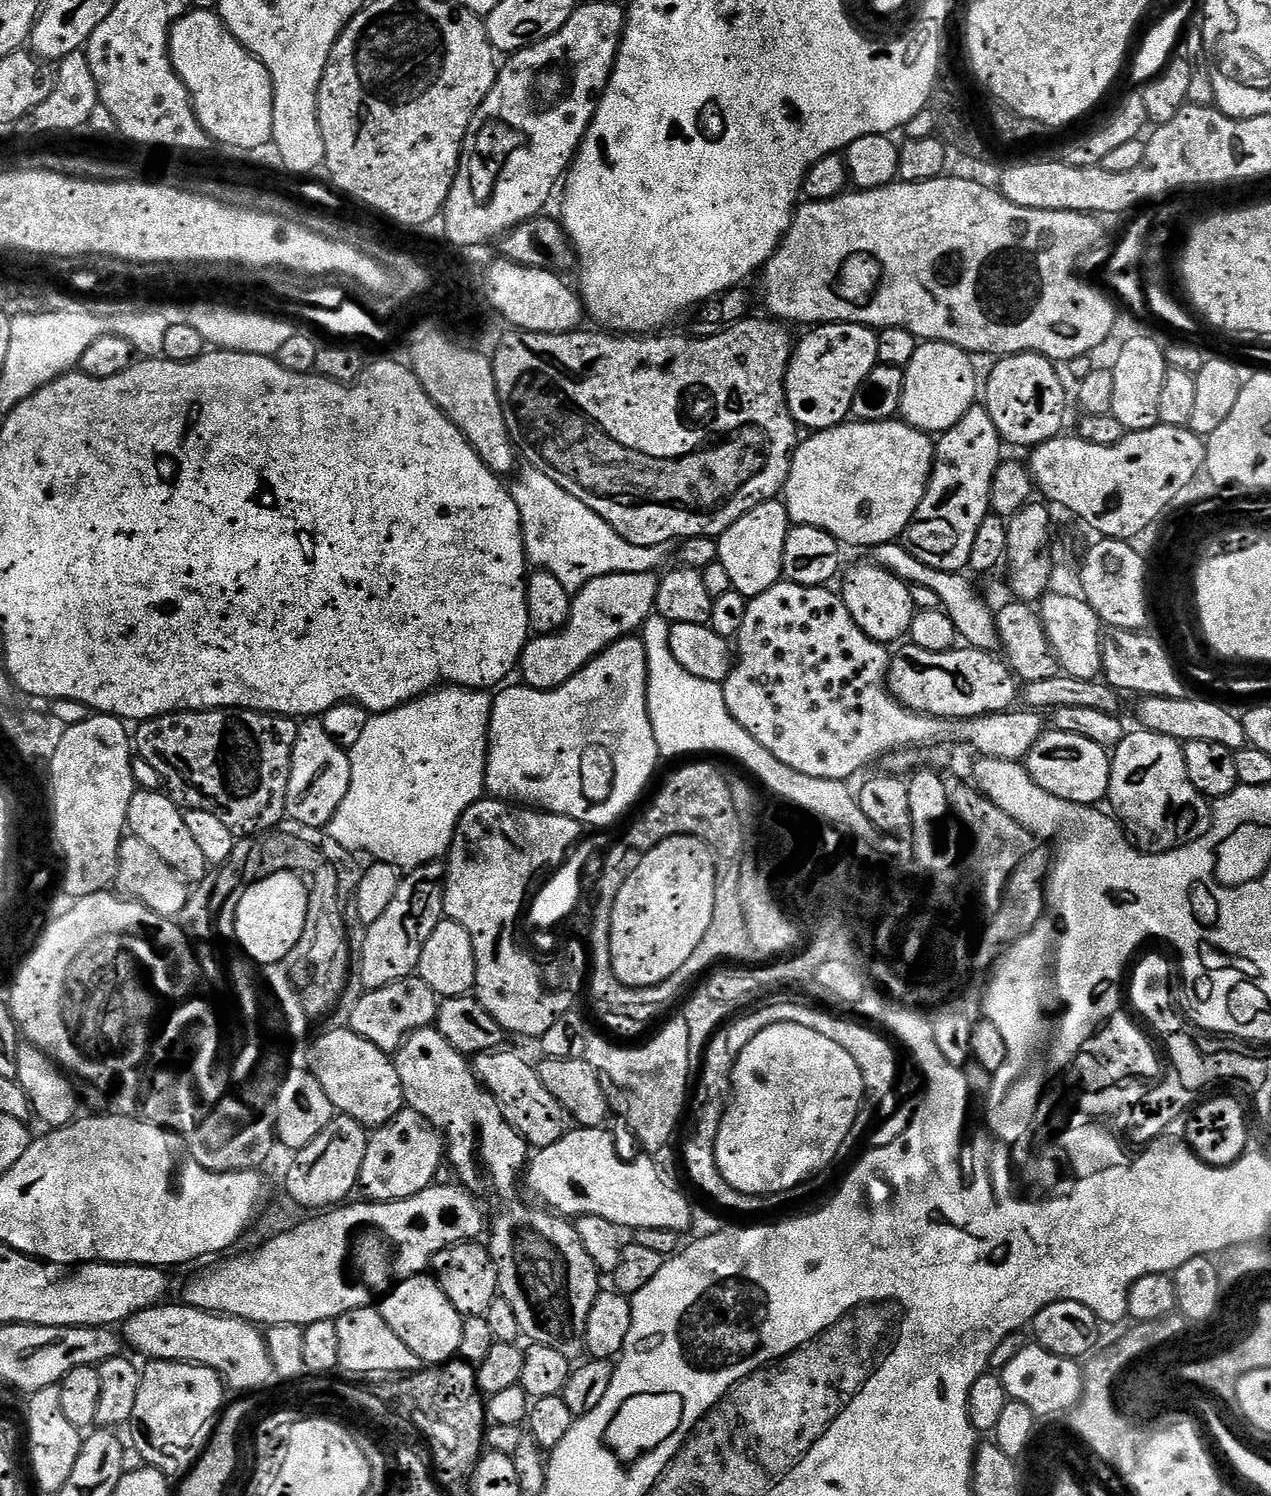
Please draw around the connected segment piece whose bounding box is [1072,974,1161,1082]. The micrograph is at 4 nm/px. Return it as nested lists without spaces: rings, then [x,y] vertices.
[[[1120,974],[1120,988],[1112,988],[1112,996],[1114,996],[1114,1000],[1116,1000],[1116,1006],[1114,1006],[1114,1010],[1110,1008],[1108,1010],[1108,1016],[1104,1014],[1102,1016],[1102,1020],[1096,1020],[1096,1028],[1092,1028],[1090,1032],[1088,1032],[1088,1036],[1082,1040],[1082,1044],[1080,1044],[1080,1048],[1074,1052],[1074,1056],[1072,1056],[1072,1067],[1078,1066],[1078,1074],[1080,1073],[1080,1066],[1090,1066],[1090,1058],[1098,1058],[1098,1063],[1100,1063],[1100,1074],[1110,1074],[1110,1072],[1120,1072],[1123,1068],[1137,1068],[1140,1071],[1139,1079],[1144,1082],[1156,1082],[1161,1079],[1158,1075],[1158,1058],[1156,1058],[1156,1054],[1150,1051],[1150,1038],[1142,1038],[1140,1036],[1140,1032],[1142,1030],[1148,1030],[1146,1026],[1146,1018],[1142,1016],[1142,1026],[1138,1026],[1138,1024],[1134,1024],[1132,1022],[1132,1018],[1130,1018],[1130,992],[1128,992],[1128,988],[1132,990],[1132,986],[1134,986],[1134,976],[1136,974]]]

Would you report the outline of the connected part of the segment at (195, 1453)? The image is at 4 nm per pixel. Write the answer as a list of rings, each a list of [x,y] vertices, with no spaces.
[[[153,1360],[142,1368],[138,1386],[138,1403],[130,1421],[132,1444],[145,1465],[157,1468],[169,1478],[180,1478],[191,1469],[208,1446],[210,1429],[225,1407],[226,1385],[212,1368],[202,1368],[199,1364],[186,1364],[175,1360]]]

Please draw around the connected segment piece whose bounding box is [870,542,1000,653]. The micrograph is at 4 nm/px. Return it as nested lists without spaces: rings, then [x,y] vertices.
[[[900,542],[879,544],[877,548],[871,549],[870,560],[871,563],[894,574],[909,586],[917,584],[934,590],[934,594],[938,594],[943,611],[947,612],[954,622],[957,637],[967,647],[991,653],[995,653],[1000,648],[1000,639],[996,629],[996,612],[980,597],[979,590],[967,580],[967,575],[934,570],[934,566],[926,566],[926,562],[918,562],[918,558],[914,558],[914,554],[910,554],[910,550]]]

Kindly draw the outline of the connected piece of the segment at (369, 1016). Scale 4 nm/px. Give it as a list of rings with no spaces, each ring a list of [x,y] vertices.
[[[413,974],[406,980],[365,991],[358,1006],[355,1007],[350,1028],[374,1046],[378,1046],[378,1050],[395,1054],[407,1037],[420,1028],[435,1025],[437,1020],[436,991],[426,986],[426,982],[421,980],[419,975]]]

